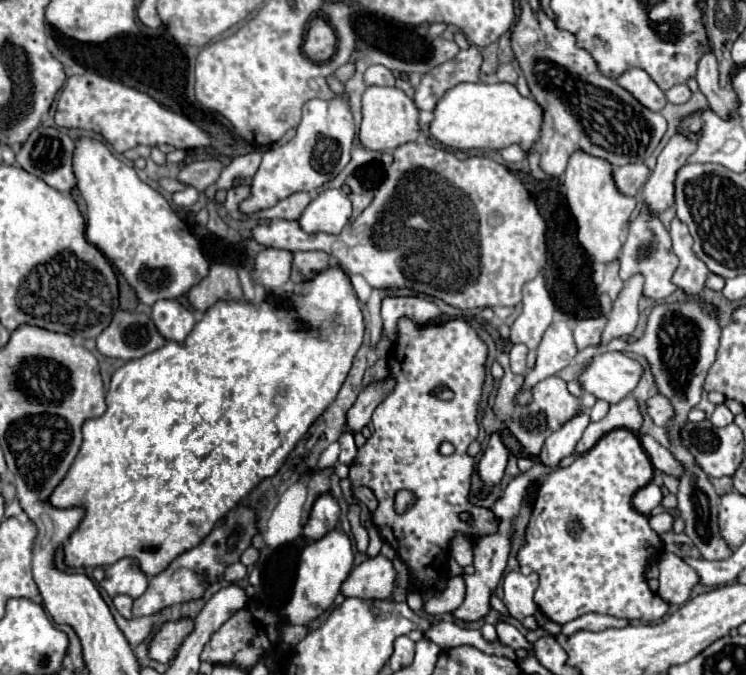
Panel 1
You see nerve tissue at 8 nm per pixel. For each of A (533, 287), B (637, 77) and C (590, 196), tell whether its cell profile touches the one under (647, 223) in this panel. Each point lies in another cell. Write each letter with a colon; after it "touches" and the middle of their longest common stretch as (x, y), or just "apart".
A: apart
B: apart
C: touches (622, 239)

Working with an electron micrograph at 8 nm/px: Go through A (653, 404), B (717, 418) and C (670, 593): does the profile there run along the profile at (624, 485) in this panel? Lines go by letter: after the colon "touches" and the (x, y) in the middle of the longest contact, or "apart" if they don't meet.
A: apart
B: apart
C: touches (662, 598)

